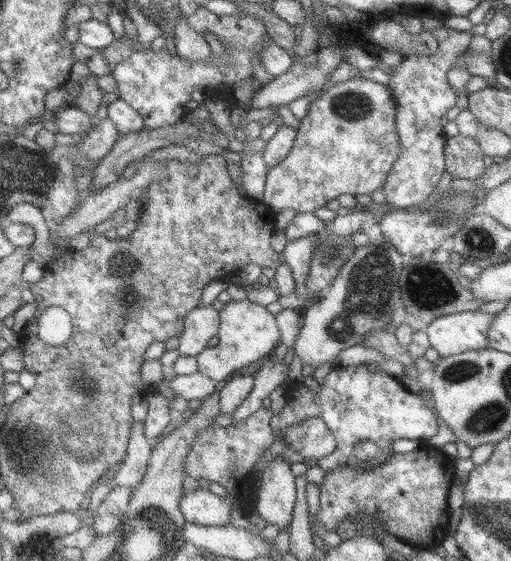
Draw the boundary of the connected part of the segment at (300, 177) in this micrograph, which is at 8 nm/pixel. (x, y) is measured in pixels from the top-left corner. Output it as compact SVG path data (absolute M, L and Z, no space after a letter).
M363 77L348 79L344 82L338 82L324 88L308 106L306 110L306 115L302 116L298 128L296 128L296 135L294 136L293 143L291 145L288 155L282 158L282 161L278 162L276 166L266 168L266 177L264 182L264 191L262 194L261 202L264 206L270 207L273 212L277 213L282 209L293 209L295 213L305 213L309 215L314 213L316 208L324 207L326 201L331 201L336 199L338 195L342 193L348 193L348 195L371 195L372 191L380 189L392 162L398 158L398 152L400 152L400 147L398 147L398 137L396 137L396 131L394 131L394 103L390 101L390 93L386 89L385 85L380 83L373 83L372 81L366 80Z

